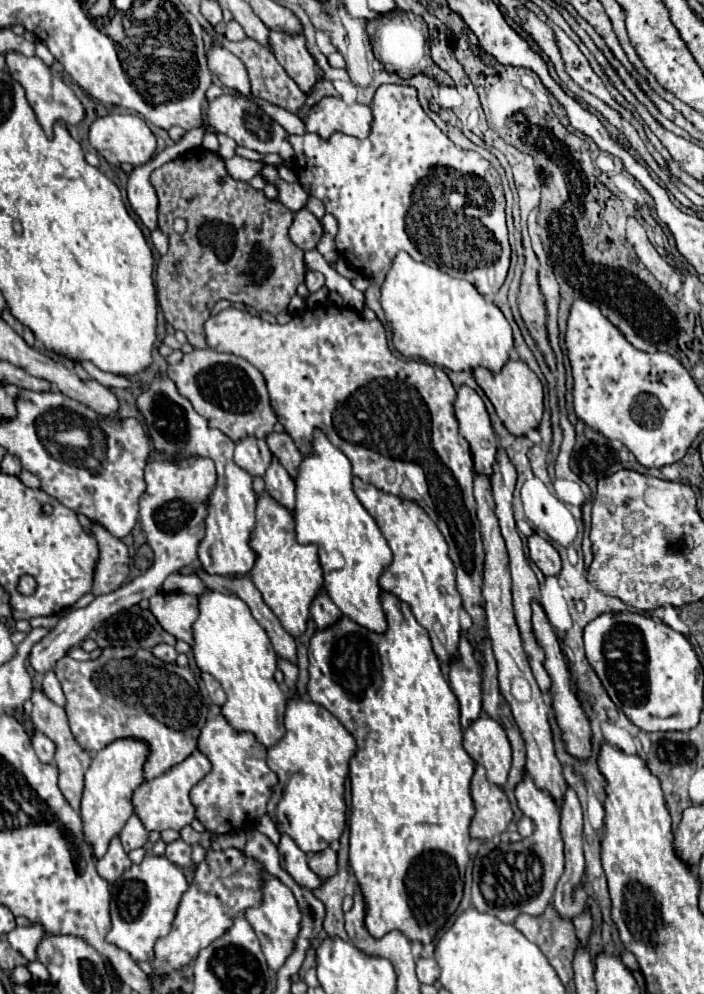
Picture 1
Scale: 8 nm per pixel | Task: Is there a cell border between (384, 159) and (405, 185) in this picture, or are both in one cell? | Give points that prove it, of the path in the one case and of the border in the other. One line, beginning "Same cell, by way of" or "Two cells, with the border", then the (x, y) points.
Same cell, by way of (379, 177)

